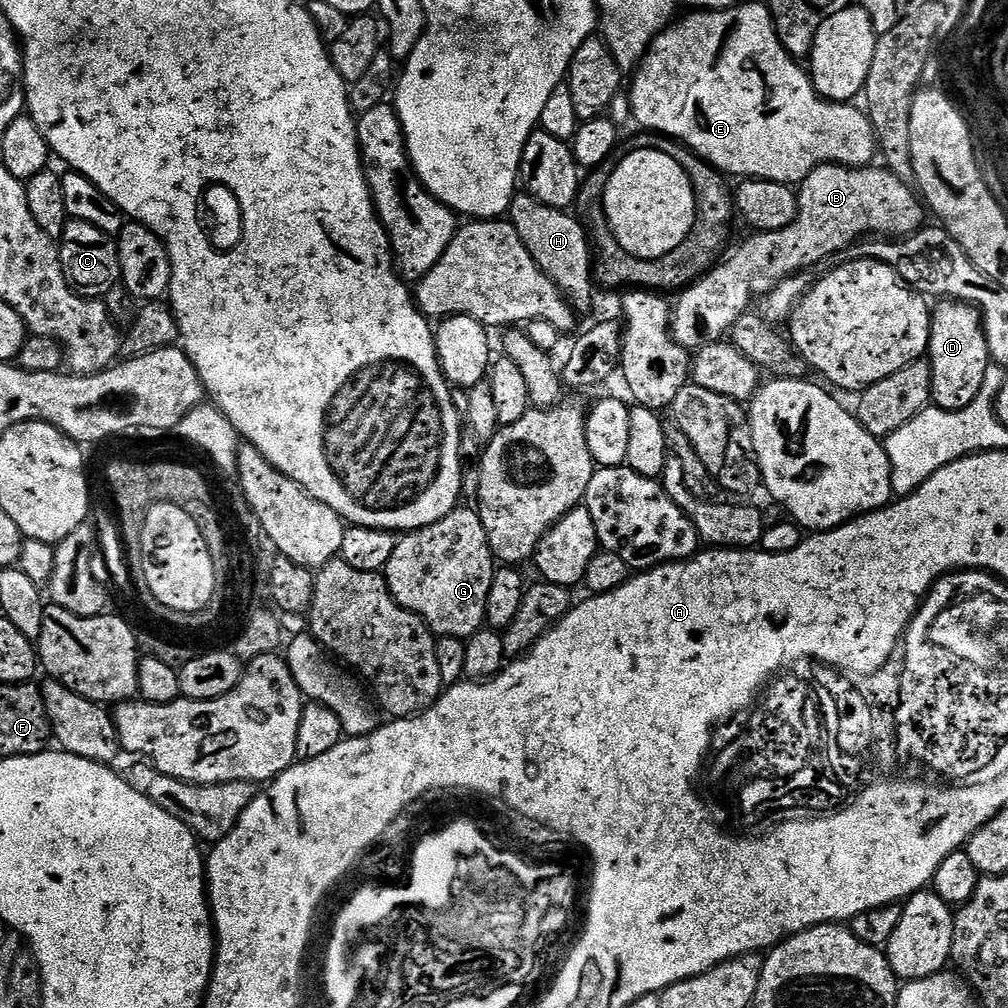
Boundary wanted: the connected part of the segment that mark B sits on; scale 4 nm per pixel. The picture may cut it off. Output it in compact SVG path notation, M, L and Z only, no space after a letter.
M819 164L798 185L798 214L790 226L752 234L677 295L680 297L676 304L674 300L670 312L670 327L676 343L689 350L699 350L705 344L723 341L731 333L734 322L753 307L752 299L763 297L778 282L807 273L807 268L822 263L835 252L843 253L861 238L911 236L925 227L926 208L913 185L889 172L887 167L876 167Z

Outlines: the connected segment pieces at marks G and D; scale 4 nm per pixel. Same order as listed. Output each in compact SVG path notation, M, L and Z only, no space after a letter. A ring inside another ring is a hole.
M456 507L450 514L446 514L446 518L430 526L401 535L389 561L382 569L388 592L396 599L398 606L418 614L437 637L453 636L462 641L485 627L486 597L490 595L490 582L498 567L498 561L490 550L490 542L486 538L479 511L475 507L464 507Z
M941 299L931 309L932 325L926 359L932 371L931 403L946 412L960 412L978 398L990 363L980 312L960 300Z

